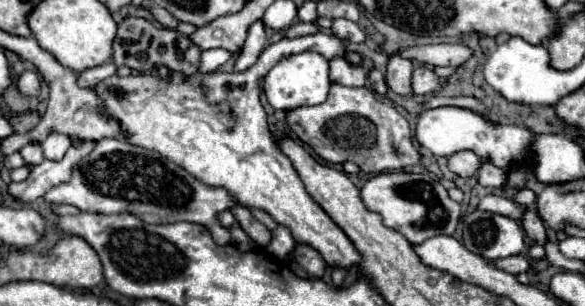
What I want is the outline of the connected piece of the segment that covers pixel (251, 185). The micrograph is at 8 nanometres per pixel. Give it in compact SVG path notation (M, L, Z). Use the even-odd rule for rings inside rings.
M316 33L316 35L296 37L296 39L284 37L278 43L272 43L270 47L266 47L262 51L262 55L258 57L256 65L242 73L216 73L214 71L214 73L200 73L200 75L192 75L192 77L168 73L168 77L164 77L164 79L150 75L150 73L136 73L130 77L112 75L112 77L100 81L94 87L94 91L104 101L108 113L120 121L122 131L128 135L128 143L158 151L160 155L178 163L182 169L186 169L190 175L194 175L198 181L206 183L208 187L226 189L240 205L244 205L248 209L256 207L256 209L266 211L276 223L280 223L292 231L296 243L312 245L330 267L340 267L346 271L356 267L358 275L366 277L360 271L362 257L360 257L358 249L354 247L354 243L324 213L324 209L318 203L314 203L314 199L306 193L304 183L296 175L290 159L278 151L278 147L268 131L266 111L258 99L260 79L270 71L270 67L274 63L278 63L282 57L292 55L292 53L302 53L302 51L316 51L316 53L324 55L326 59L332 59L332 57L342 57L346 47L342 45L342 41L338 37L328 35L328 33Z

